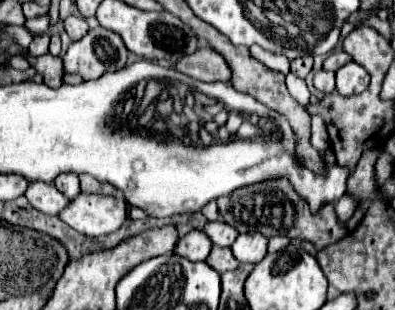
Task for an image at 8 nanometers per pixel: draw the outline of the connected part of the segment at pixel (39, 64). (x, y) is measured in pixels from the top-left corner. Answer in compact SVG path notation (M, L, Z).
M44 54L40 58L30 56L30 66L36 68L38 74L42 74L44 84L58 88L62 84L62 76L64 76L64 66L62 66L62 58L60 56L52 56L52 54Z

